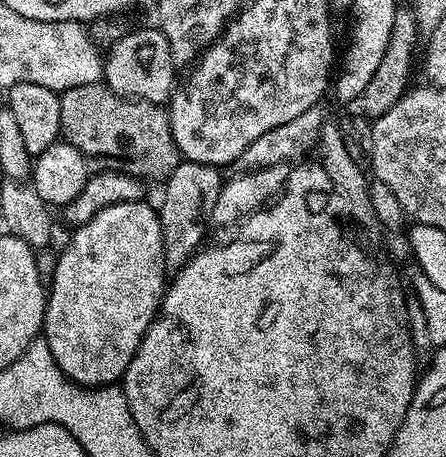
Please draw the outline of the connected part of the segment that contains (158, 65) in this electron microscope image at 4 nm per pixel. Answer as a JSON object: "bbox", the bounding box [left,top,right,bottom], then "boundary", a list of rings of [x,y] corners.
{"bbox":[103,26,178,104],"boundary":[[[155,26],[144,27],[141,31],[129,30],[106,52],[103,82],[114,93],[128,99],[167,104],[178,82],[178,71],[170,53],[170,41],[166,41],[166,37]]]}

